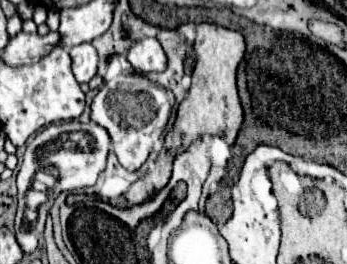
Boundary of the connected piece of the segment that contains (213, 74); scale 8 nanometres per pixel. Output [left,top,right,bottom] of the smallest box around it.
[124,22,246,208]

